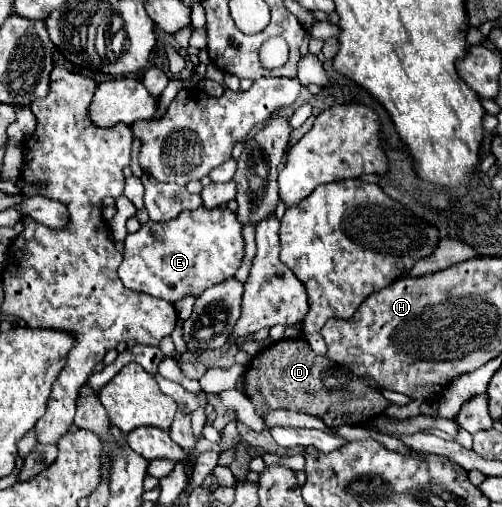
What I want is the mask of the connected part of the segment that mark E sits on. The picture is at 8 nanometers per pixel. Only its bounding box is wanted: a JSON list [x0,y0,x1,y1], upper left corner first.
[119,208,245,304]

